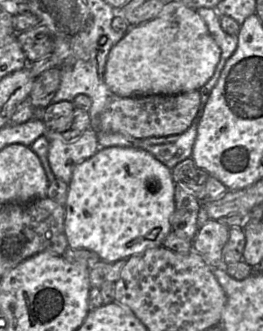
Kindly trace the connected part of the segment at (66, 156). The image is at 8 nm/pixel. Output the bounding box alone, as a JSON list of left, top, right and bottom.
[45,127,100,184]

